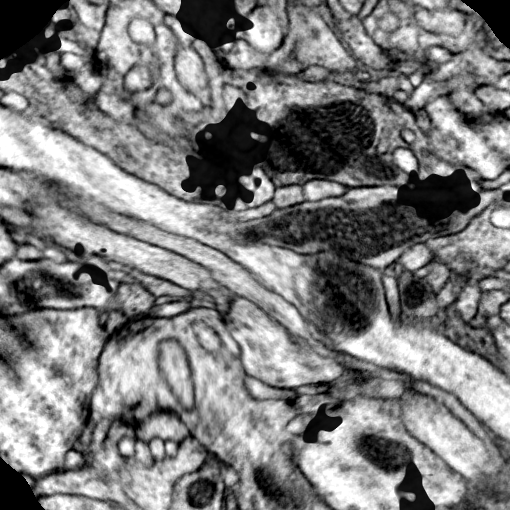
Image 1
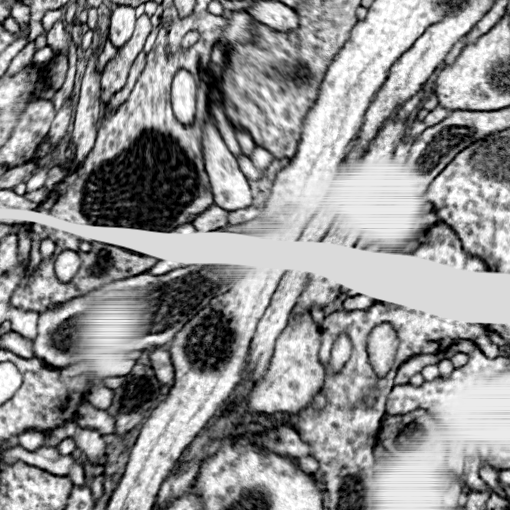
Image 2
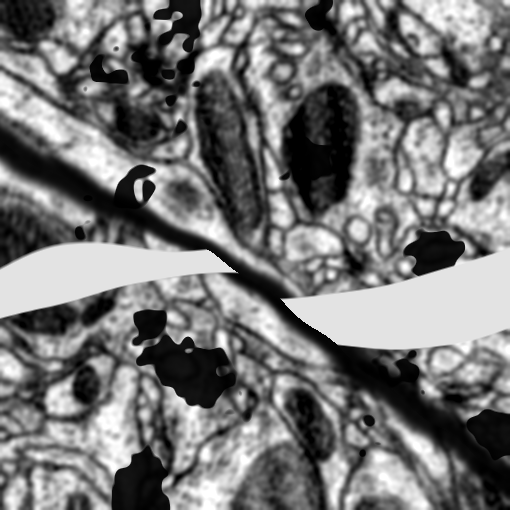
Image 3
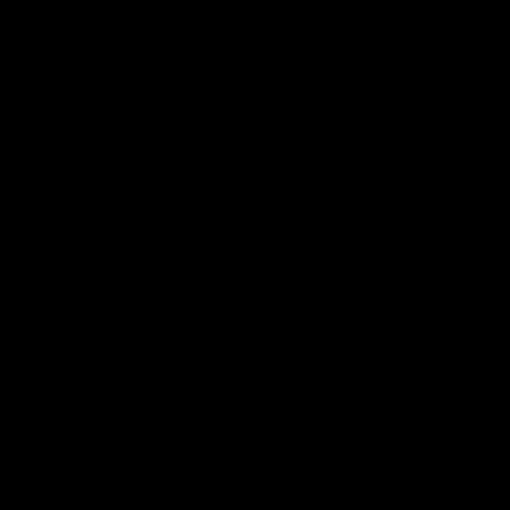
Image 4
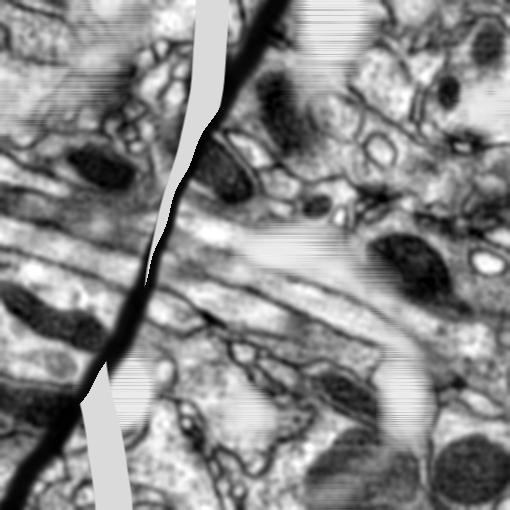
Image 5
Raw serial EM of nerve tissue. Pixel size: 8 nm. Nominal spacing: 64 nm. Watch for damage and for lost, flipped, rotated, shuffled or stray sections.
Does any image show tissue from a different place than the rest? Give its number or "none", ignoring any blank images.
none

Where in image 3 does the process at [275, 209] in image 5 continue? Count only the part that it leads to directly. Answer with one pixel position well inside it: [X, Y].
[274, 244]

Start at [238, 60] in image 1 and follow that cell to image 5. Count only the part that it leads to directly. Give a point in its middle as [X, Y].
[378, 77]

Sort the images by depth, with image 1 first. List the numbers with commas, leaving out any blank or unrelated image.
1, 2, 3, 5

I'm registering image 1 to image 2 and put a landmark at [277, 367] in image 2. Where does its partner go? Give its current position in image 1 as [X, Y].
[292, 353]

